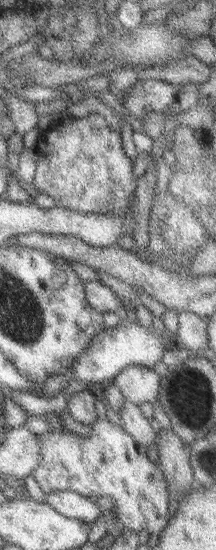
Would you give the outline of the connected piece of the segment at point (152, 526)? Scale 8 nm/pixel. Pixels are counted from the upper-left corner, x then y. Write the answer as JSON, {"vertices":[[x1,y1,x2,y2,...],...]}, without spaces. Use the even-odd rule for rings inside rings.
{"vertices":[[100,420,90,426,88,438,79,438,70,432,45,433,40,436,40,463,32,471,32,476,40,485,44,494,69,490,77,492,80,496,110,496,114,500,113,512,124,525,124,531,146,531,160,534,170,518,168,505,170,504,169,492,162,471,148,458,146,449,140,447,132,436,124,432,122,426,112,424,108,420]]}

